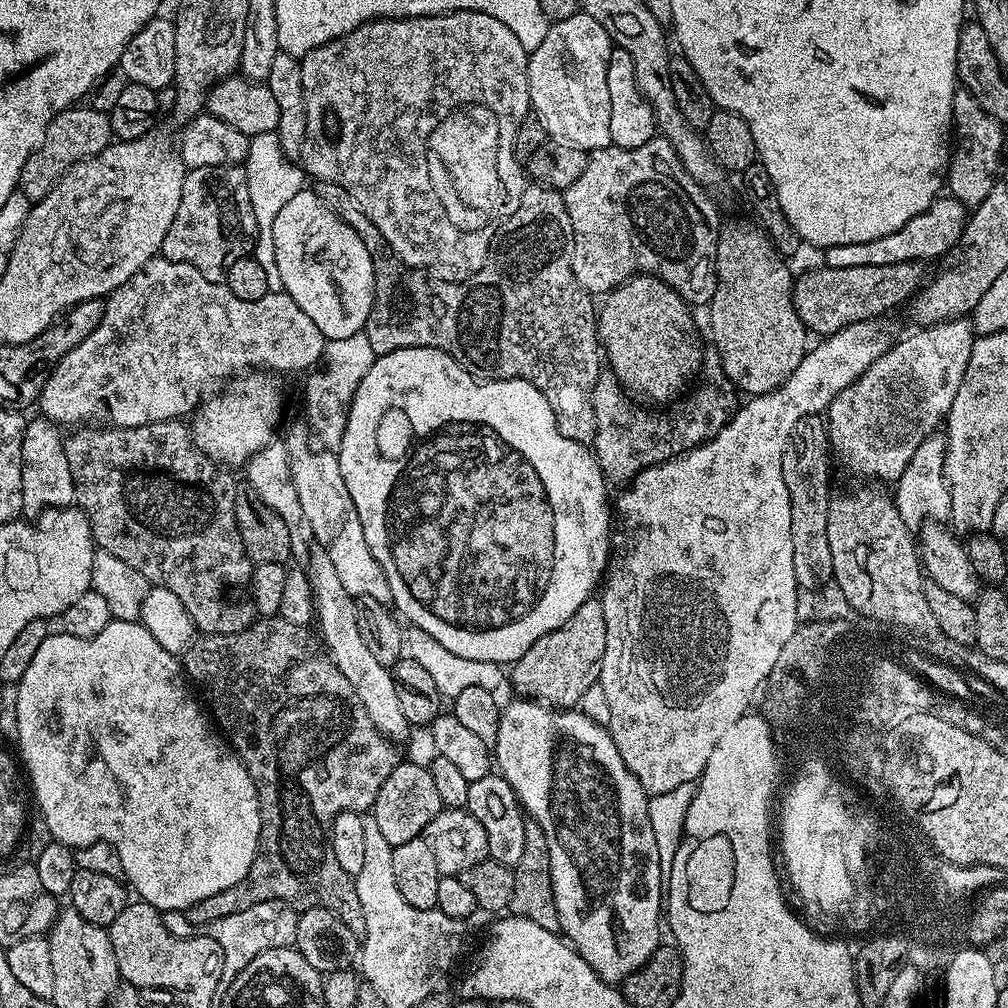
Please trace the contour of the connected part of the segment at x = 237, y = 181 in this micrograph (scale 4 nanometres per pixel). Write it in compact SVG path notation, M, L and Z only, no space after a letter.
M243 167L193 168L184 177L178 214L166 230L160 251L163 259L194 266L210 282L223 284L230 266L249 255L257 240L253 193L246 186Z

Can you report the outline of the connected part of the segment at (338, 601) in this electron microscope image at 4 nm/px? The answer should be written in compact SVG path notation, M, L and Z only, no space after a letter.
M318 546L311 549L306 560L306 571L312 586L312 597L316 603L315 621L320 624L319 639L322 644L324 639L323 647L326 649L328 659L338 666L338 670L342 670L342 674L346 674L346 682L354 686L354 694L359 705L366 712L373 726L380 731L380 735L393 742L401 742L400 740L407 738L410 725L402 712L401 703L398 702L390 669L382 666L382 662L378 662L370 655L370 649L366 647L362 633L358 631L357 597L351 596L346 586L342 586L342 581L334 571L326 550Z

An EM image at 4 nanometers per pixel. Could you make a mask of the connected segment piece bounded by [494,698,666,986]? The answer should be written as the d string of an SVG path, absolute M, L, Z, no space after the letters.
M527 698L513 699L513 704L505 703L500 713L498 738L494 745L494 764L499 775L510 782L516 791L516 796L522 802L527 815L545 832L546 843L550 852L550 870L553 880L553 902L557 907L557 922L559 931L570 941L576 953L598 973L600 979L609 985L619 985L630 974L644 967L644 963L661 947L660 928L662 932L662 881L666 872L658 858L658 846L654 843L654 829L650 827L650 814L648 813L649 793L634 778L634 774L622 762L622 754L618 754L618 746L614 746L611 731L605 725L598 724L590 719L585 712L579 710L561 710L549 708L539 700Z

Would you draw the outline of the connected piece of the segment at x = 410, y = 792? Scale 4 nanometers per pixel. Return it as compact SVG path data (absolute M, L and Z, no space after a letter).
M400 762L393 773L386 778L378 791L376 804L370 809L371 819L378 822L378 830L382 830L382 838L393 846L402 842L417 839L424 827L442 810L438 790L434 787L434 778L427 767L420 764Z

